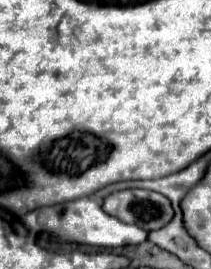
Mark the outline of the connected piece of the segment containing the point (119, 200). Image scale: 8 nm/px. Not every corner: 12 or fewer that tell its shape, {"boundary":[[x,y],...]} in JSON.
{"boundary":[[124,189],[104,197],[104,211],[146,231],[172,219],[156,191]]}

